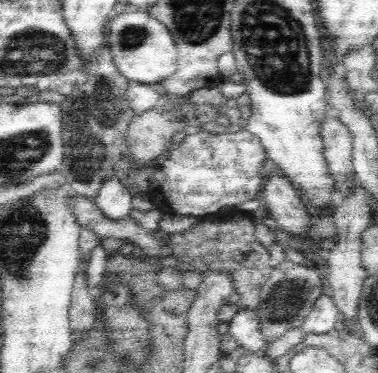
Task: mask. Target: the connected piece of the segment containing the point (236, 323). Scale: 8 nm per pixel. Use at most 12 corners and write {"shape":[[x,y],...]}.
{"shape":[[239,308],[229,333],[245,351],[266,352],[256,310]]}

